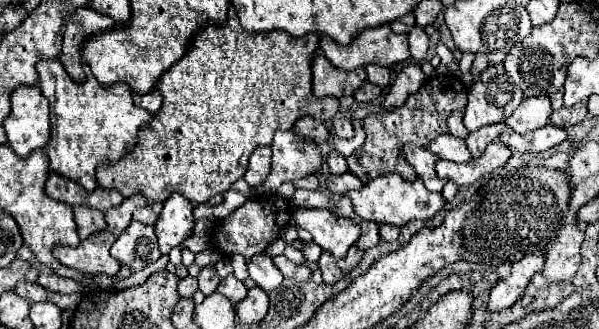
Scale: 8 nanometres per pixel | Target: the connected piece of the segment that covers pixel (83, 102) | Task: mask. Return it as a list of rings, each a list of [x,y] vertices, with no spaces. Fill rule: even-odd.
[[[47,59],[47,61],[37,63],[37,73],[39,73],[39,89],[47,97],[49,109],[51,109],[51,139],[45,147],[45,151],[49,155],[51,169],[57,175],[63,175],[65,179],[71,179],[71,181],[83,185],[87,191],[93,191],[95,189],[95,169],[97,169],[97,165],[117,161],[131,145],[135,145],[137,129],[151,119],[151,113],[139,109],[133,103],[131,89],[125,83],[117,83],[113,87],[103,87],[95,79],[95,75],[89,71],[87,81],[77,85],[69,79],[69,75],[65,73],[63,65],[57,59]]]

